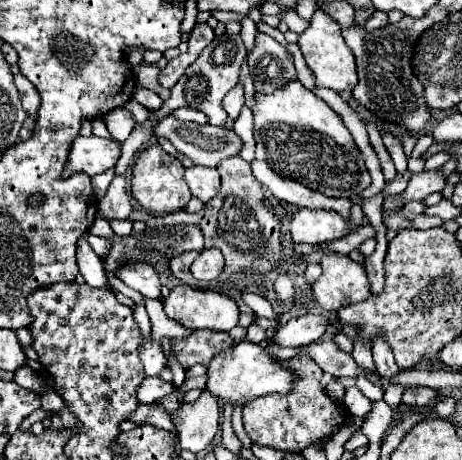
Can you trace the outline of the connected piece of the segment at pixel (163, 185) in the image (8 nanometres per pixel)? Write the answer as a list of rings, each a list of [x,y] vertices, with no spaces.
[[[158,143],[140,153],[140,157],[138,157],[138,161],[136,161],[132,171],[134,171],[132,195],[150,213],[164,215],[164,213],[172,213],[172,211],[184,209],[188,205],[192,193],[190,193],[190,189],[186,185],[186,179],[184,179],[184,167],[176,157],[166,155],[166,151]]]

